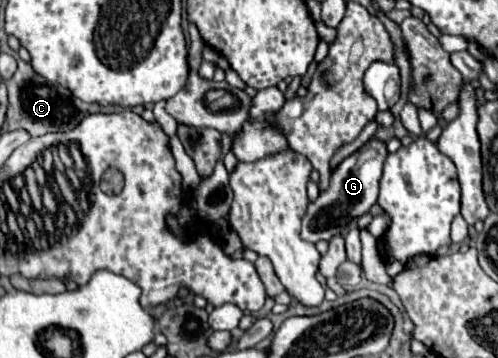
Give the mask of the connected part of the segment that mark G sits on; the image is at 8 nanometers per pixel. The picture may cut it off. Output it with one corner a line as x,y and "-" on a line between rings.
369,140
359,152
345,158
339,164
339,168
331,172
329,190
321,192
319,198
313,204
309,204
307,214
303,218
301,238
315,244
319,240
333,238
335,234
345,234
355,224
355,218
365,214
377,202
379,178
385,158
387,158
387,148
379,140

